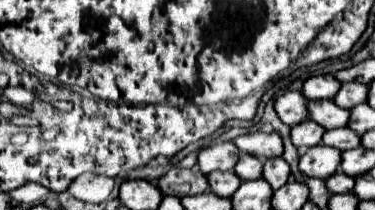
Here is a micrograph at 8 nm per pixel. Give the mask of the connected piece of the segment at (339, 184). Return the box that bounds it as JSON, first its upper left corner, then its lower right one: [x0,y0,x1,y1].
[327,172,355,194]

